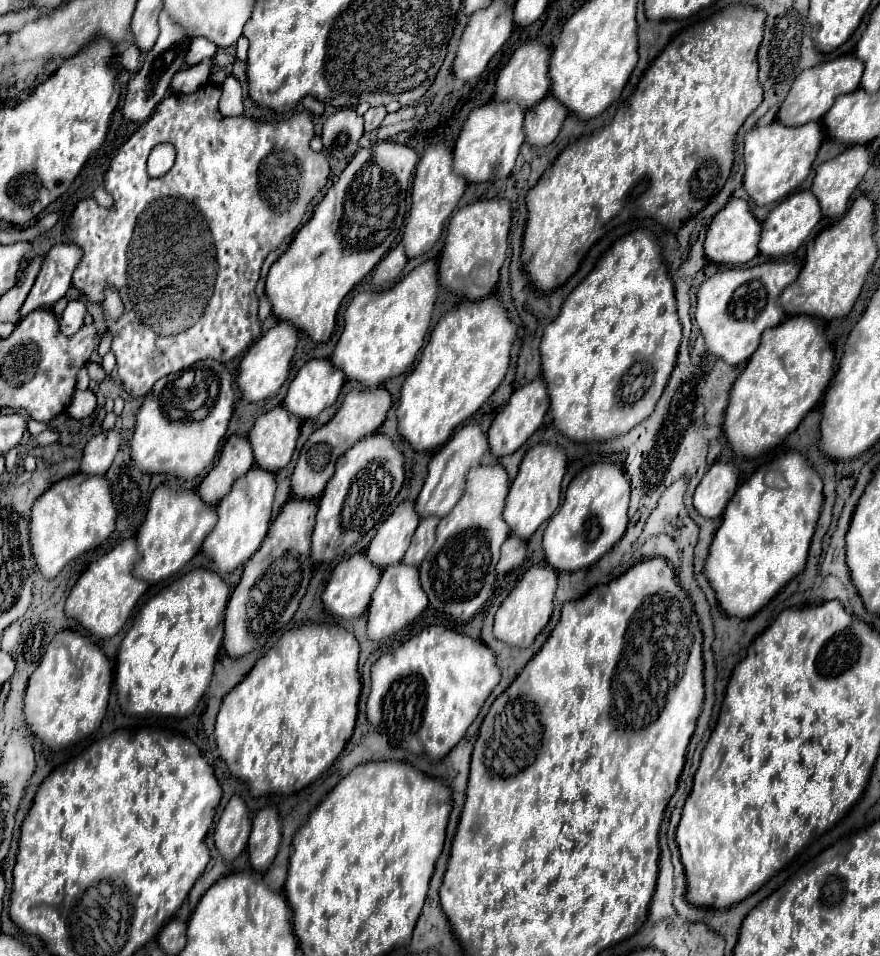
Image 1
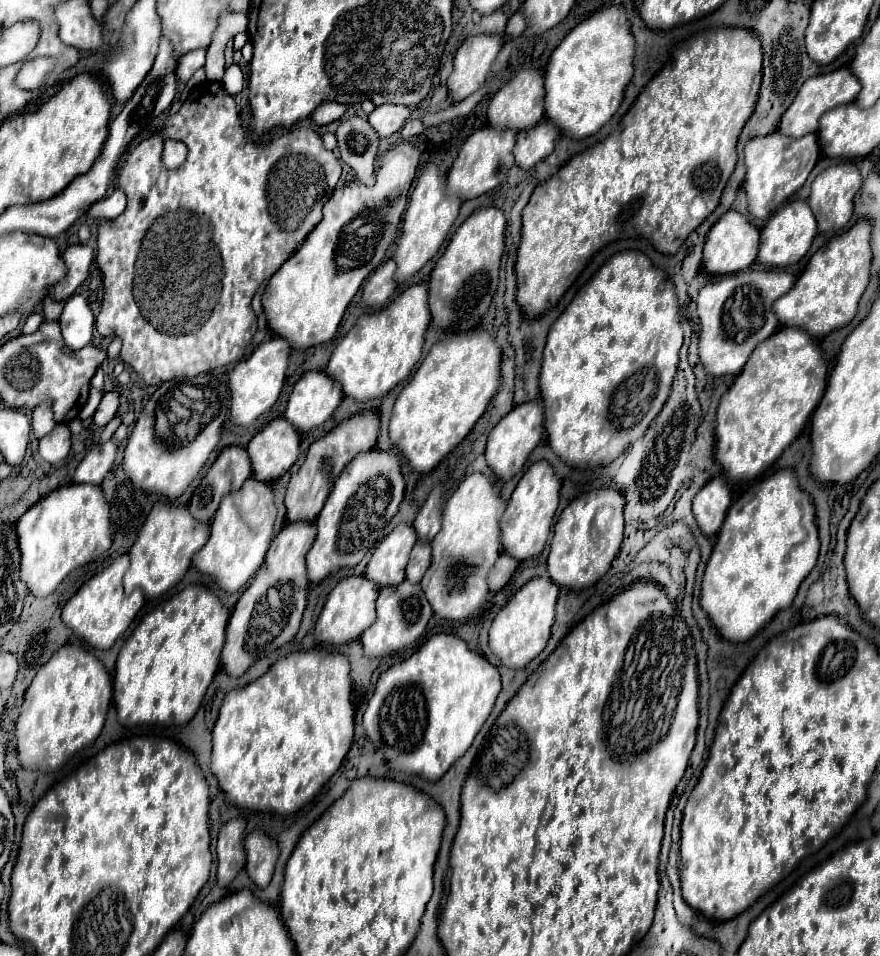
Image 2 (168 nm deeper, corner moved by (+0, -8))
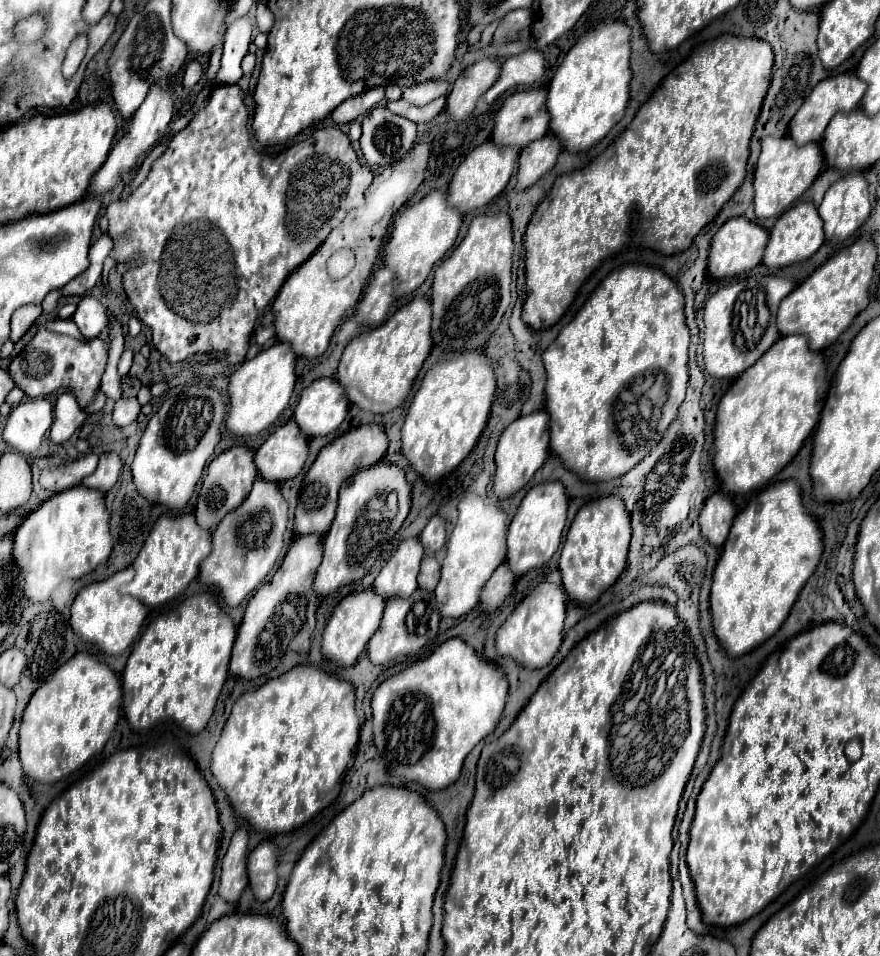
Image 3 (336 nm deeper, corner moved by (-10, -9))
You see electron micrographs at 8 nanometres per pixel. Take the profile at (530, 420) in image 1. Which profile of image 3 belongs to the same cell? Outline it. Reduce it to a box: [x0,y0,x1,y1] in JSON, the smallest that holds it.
[494,411,548,499]

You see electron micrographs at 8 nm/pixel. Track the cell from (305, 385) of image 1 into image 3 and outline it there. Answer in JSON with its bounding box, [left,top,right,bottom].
[294,377,348,437]

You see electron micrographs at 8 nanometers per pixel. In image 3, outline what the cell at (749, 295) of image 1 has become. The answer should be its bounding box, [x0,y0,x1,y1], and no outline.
[704,275,794,377]

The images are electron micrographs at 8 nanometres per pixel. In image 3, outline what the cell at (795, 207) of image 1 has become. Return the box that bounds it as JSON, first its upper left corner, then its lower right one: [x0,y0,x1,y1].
[762,203,824,269]

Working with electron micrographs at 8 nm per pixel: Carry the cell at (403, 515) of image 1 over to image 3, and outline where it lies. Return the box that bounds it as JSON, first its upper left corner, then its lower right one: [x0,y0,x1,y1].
[374,539,422,599]

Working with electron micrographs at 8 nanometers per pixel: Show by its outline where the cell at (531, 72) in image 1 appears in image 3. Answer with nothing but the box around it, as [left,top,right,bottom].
[492,89,548,147]

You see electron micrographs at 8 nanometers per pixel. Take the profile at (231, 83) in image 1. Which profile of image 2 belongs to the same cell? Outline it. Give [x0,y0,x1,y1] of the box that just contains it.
[222,64,244,96]

